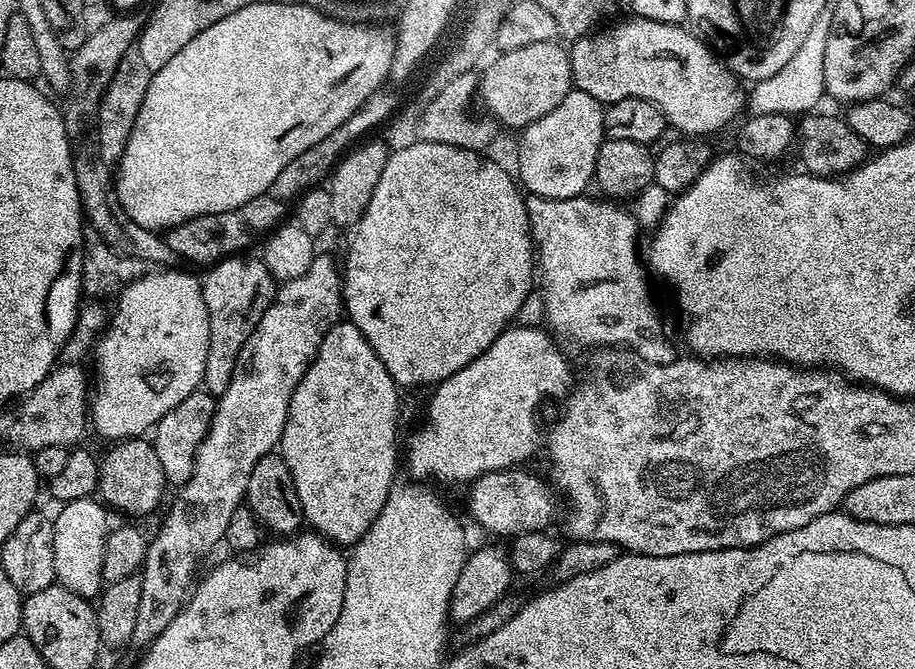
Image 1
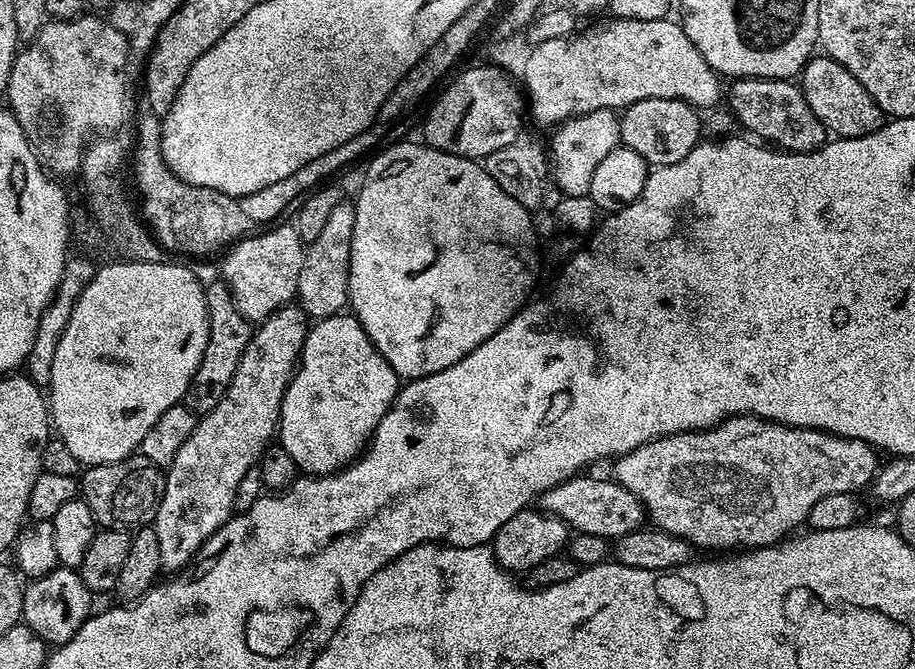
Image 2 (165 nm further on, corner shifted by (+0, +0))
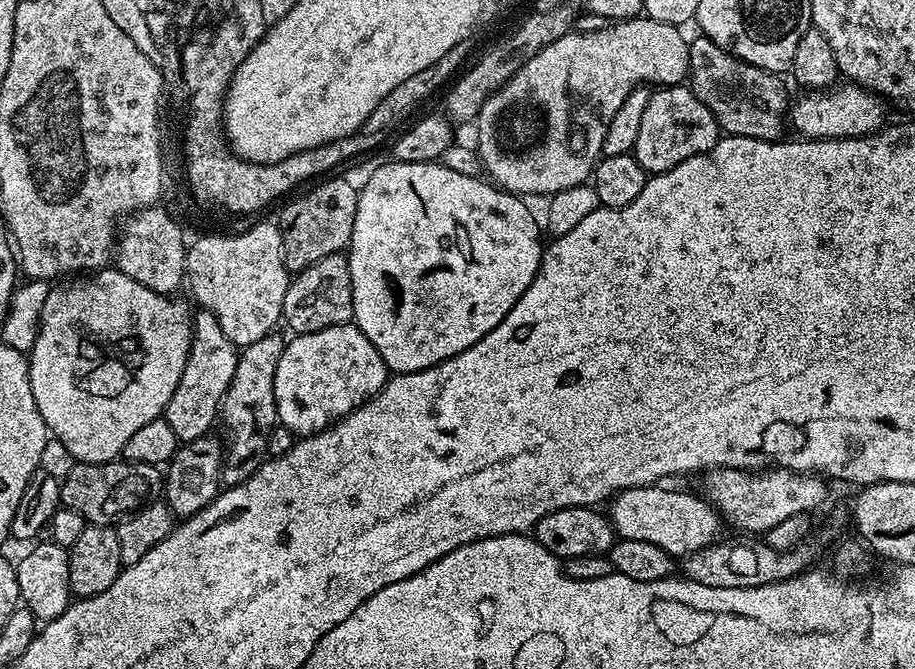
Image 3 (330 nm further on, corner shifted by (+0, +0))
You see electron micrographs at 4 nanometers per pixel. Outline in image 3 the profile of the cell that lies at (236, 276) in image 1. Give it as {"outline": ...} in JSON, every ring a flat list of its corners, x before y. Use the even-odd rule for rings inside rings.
{"outline":[[203,310,197,313,194,316,192,345,186,370,182,370,182,378,178,378,178,390,174,390,174,398,170,398,162,417,180,442,197,440,213,431,212,423,217,423,220,403,234,378,240,357,236,345,230,342,230,338,226,338,226,334,222,334,218,318]]}

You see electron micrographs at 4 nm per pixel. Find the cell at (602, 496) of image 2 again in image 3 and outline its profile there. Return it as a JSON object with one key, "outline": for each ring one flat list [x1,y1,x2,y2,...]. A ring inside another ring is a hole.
{"outline":[[649,486,647,488,627,488,617,492,610,501,610,519,616,535,622,540,641,540,651,542,654,546,662,546,674,558,689,556,694,550,702,550,706,546,716,543,721,535,720,524,722,517,703,495,695,496,692,492,675,492,668,486]]}

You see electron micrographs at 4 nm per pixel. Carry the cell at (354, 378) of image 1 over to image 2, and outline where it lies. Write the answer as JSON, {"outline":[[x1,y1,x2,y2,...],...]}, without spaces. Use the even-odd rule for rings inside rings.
{"outline":[[341,314,339,316,328,316,324,320,317,320,311,325,304,339,304,345,300,351,300,358,296,365,296,371,292,374,292,381,288,384,287,390,284,391,282,398,282,406,280,407,280,423,278,425,278,443,286,450,286,454,290,454,290,458,294,458,297,469,301,473,310,476,329,476,331,472,338,472,341,468,347,468,353,460,359,457,360,453,365,451,368,441,372,439,372,435,376,433,378,422,382,422,382,418,390,410,390,406,396,400,396,394,402,387,402,381,397,376,395,370,390,366,390,362,386,362,386,358,382,358,382,354,374,346,374,342,370,342,370,338,366,334,363,326,356,321,356,317,351,314]]}

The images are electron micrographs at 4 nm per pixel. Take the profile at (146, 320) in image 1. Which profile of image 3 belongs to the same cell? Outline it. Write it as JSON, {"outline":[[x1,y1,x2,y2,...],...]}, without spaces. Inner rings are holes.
{"outline":[[105,266,91,274,84,274,79,278,72,278,67,282,60,282,49,287,48,297,42,306,42,314,40,315,38,338,28,356,30,390,34,390,34,402,38,402,38,414,42,414,49,433,55,439,60,440,62,446,66,446,66,450,70,450,70,454,78,462,105,464,108,460,117,459,123,453,126,442,130,442,131,436,141,426,146,426,146,422,161,419,170,398,174,398,174,390,178,390,178,378,182,378,182,370,186,370,186,362,192,345,193,327,194,320,190,312,188,316,186,305,179,304,172,296,163,296,146,286,142,286,142,282,134,282,134,278,122,274,112,266]]}

